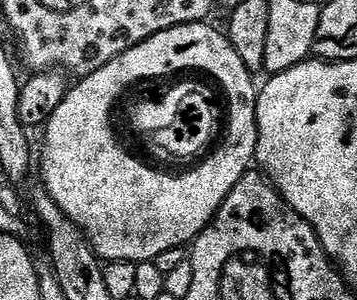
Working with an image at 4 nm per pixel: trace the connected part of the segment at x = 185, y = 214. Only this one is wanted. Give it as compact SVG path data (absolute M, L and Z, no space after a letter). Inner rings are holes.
M208 22L179 24L170 30L162 30L154 34L154 38L146 38L146 42L118 54L101 69L77 79L69 87L66 98L62 98L62 106L54 110L42 129L44 153L38 156L38 172L40 168L40 176L44 179L43 189L83 230L101 261L156 261L158 254L163 254L165 250L191 245L198 233L215 218L216 211L222 202L226 202L230 190L234 190L234 186L238 186L238 182L253 167L258 146L258 84L252 81L255 80L253 72L246 62L242 62L242 58L238 58L238 50L234 50L227 35L210 25ZM172 68L208 68L208 72L216 72L216 76L224 80L224 88L232 92L232 137L220 152L216 152L216 156L212 156L212 160L208 160L208 164L204 164L204 168L200 168L200 172L192 172L192 176L184 176L184 180L166 178L159 167L143 164L133 153L131 156L128 153L131 151L116 139L116 128L112 124L112 80L156 82L156 72L167 73Z

